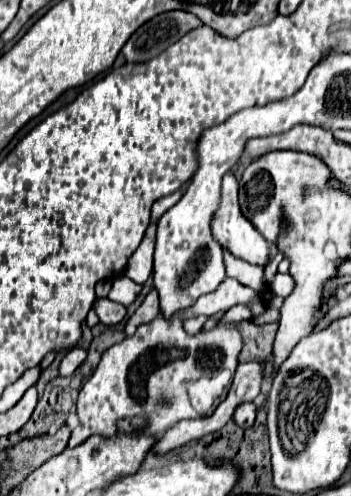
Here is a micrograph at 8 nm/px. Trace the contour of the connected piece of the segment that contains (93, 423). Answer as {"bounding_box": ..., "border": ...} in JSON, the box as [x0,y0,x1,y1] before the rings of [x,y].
{"bounding_box":[68,277,266,447],"border":[[[228,277],[216,291],[199,297],[192,307],[174,315],[172,321],[156,317],[152,323],[140,325],[132,337],[126,337],[122,343],[112,345],[102,355],[94,375],[78,393],[78,427],[72,429],[68,447],[80,445],[90,435],[112,437],[116,433],[116,421],[124,417],[146,417],[146,431],[152,435],[162,435],[182,419],[196,419],[198,413],[190,405],[186,383],[202,377],[204,365],[222,365],[224,369],[230,369],[234,373],[238,367],[242,337],[238,325],[228,321],[196,335],[188,335],[183,329],[183,323],[198,312],[200,315],[214,315],[218,311],[228,311],[238,303],[250,303],[252,311],[256,313],[266,309],[254,289],[242,287],[238,281]]]}

